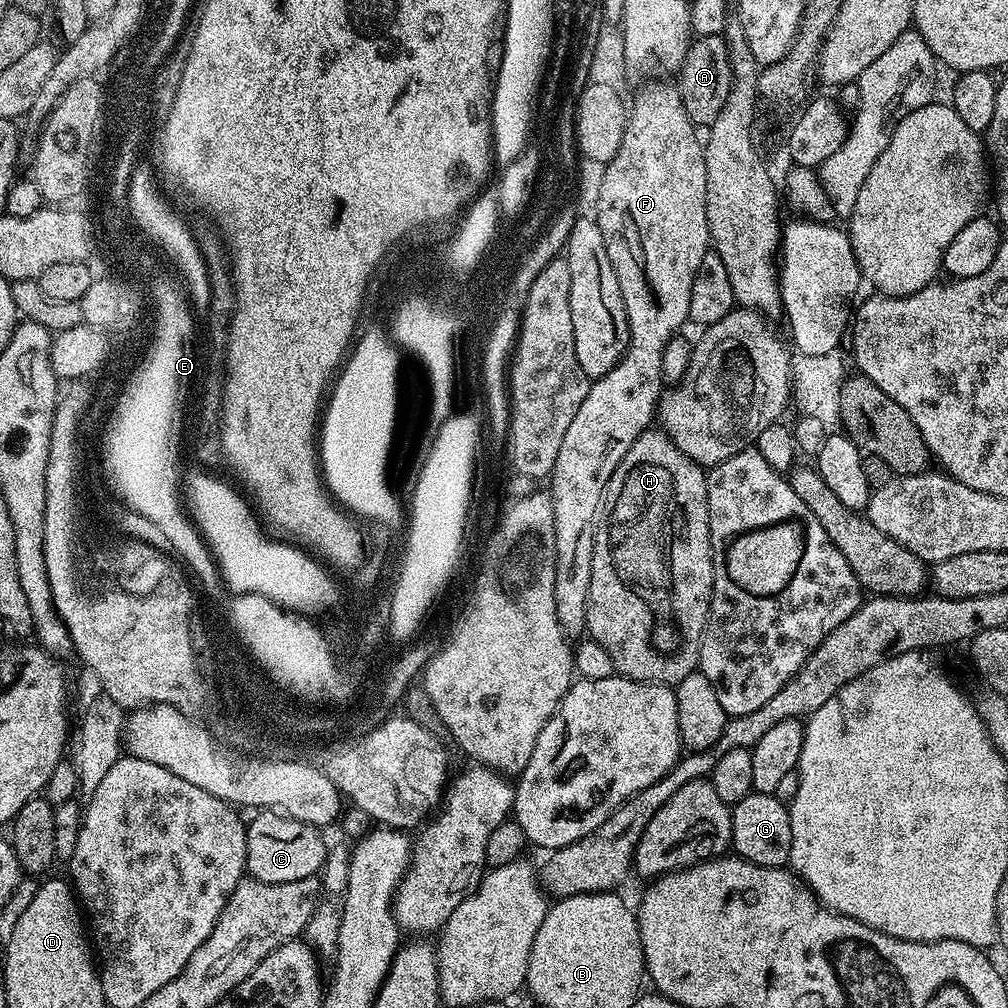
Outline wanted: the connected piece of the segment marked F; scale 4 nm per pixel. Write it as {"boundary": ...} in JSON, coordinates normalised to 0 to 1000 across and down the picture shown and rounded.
{"boundary":[[[643,81],[639,88],[631,95],[631,100],[626,100],[623,113],[623,124],[617,137],[617,145],[613,145],[613,153],[603,163],[598,164],[595,175],[595,184],[591,187],[591,210],[589,216],[593,220],[593,228],[597,228],[597,240],[601,240],[601,252],[605,252],[605,264],[609,264],[609,272],[613,276],[613,288],[617,288],[617,300],[621,304],[623,316],[623,346],[621,351],[601,372],[588,376],[583,383],[581,396],[577,403],[573,403],[573,411],[569,411],[562,435],[558,435],[558,442],[554,445],[554,454],[550,458],[550,466],[546,473],[546,491],[550,502],[550,526],[552,527],[552,576],[550,577],[550,599],[554,605],[554,617],[558,621],[560,630],[564,633],[575,633],[581,627],[581,593],[585,589],[585,558],[589,558],[589,538],[591,537],[591,521],[593,509],[599,495],[599,487],[617,454],[621,454],[621,446],[629,442],[629,438],[648,420],[649,410],[652,408],[657,392],[657,353],[661,343],[676,327],[678,321],[684,320],[683,309],[685,308],[685,284],[688,284],[688,272],[692,272],[692,264],[696,256],[704,248],[704,235],[702,232],[702,217],[700,216],[700,188],[702,188],[702,174],[698,160],[698,148],[695,140],[690,140],[691,128],[681,113],[677,105],[677,97],[670,86],[659,81]]]}

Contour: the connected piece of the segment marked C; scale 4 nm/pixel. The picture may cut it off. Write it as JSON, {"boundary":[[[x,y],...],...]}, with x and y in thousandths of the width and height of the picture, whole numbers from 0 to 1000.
{"boundary":[[[258,804],[251,810],[254,811],[244,817],[244,865],[249,872],[259,873],[261,877],[296,875],[313,869],[320,862],[321,852],[325,850],[325,837],[318,822],[273,804]]]}

